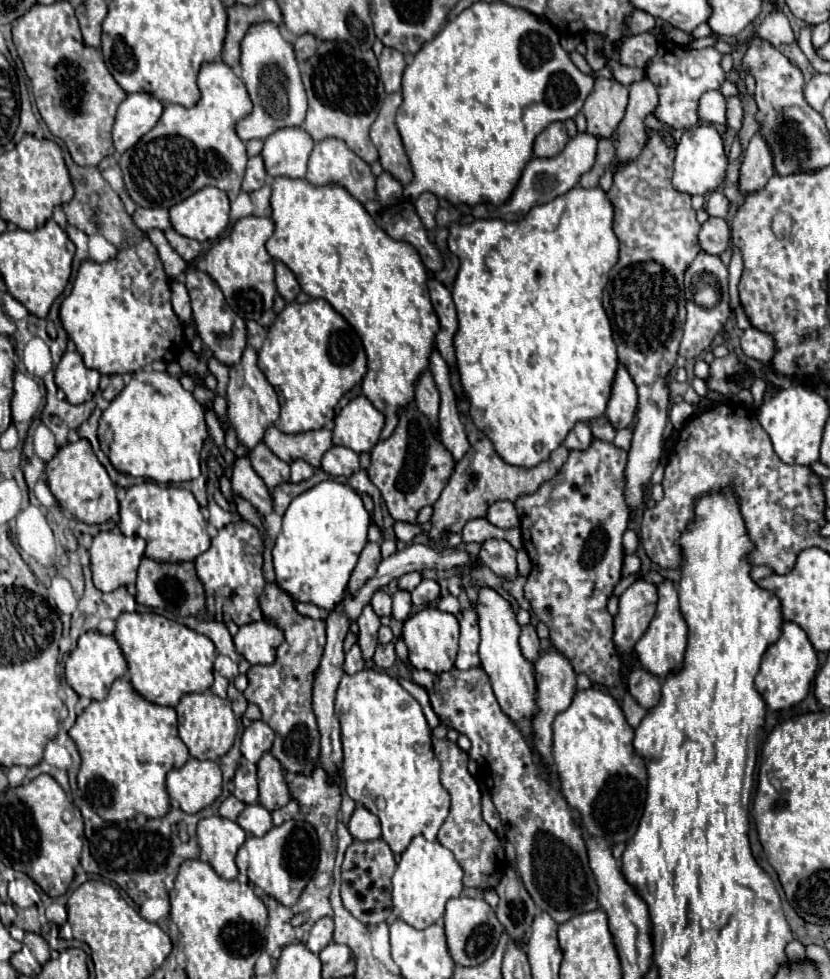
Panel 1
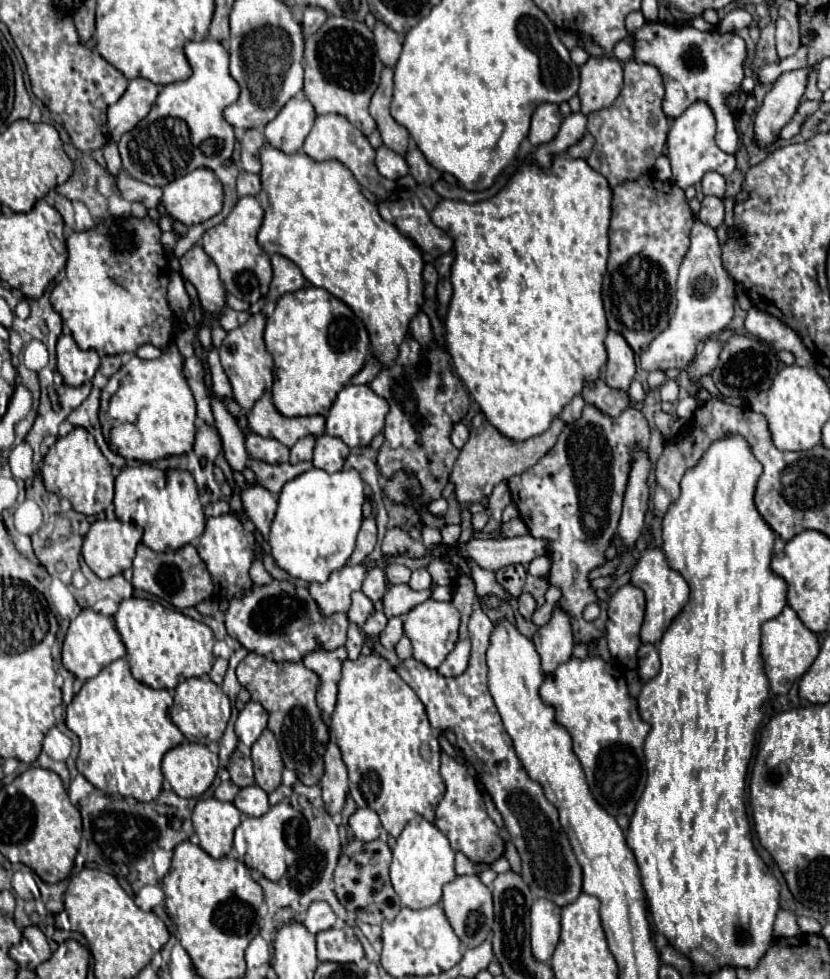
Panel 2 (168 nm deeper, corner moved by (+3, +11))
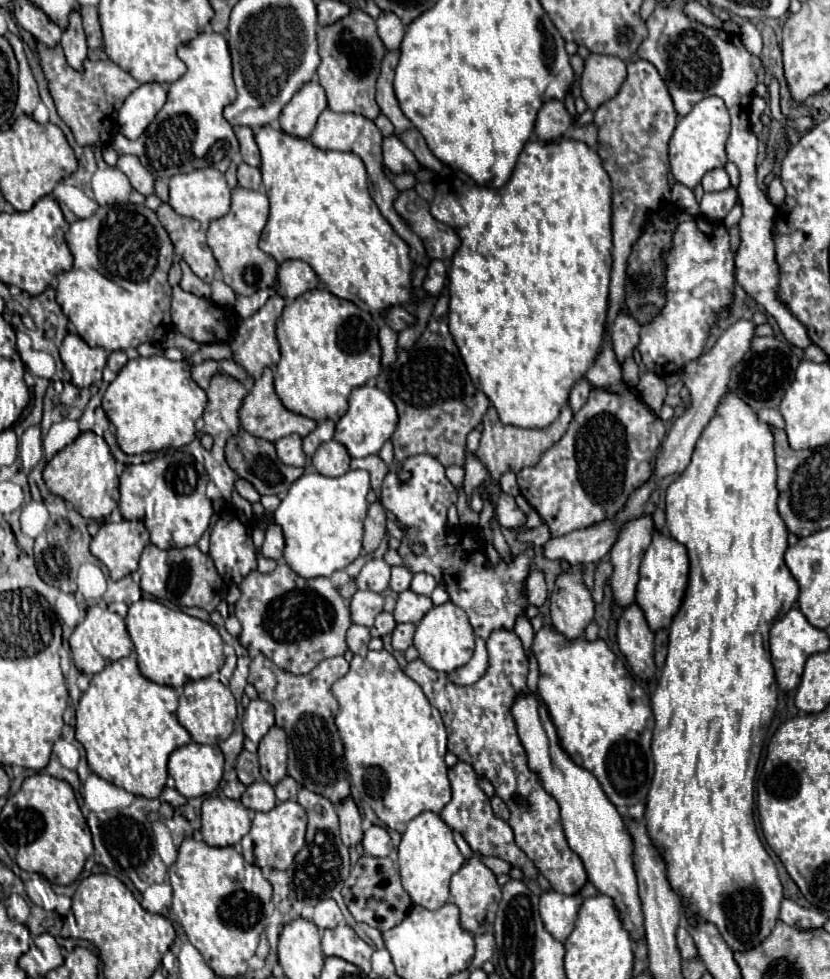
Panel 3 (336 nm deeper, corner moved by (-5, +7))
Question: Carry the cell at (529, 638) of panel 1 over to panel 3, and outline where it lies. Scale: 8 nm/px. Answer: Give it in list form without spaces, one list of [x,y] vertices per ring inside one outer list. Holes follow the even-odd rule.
[[[531,571],[527,577],[527,601],[529,605],[541,607],[547,599],[547,587],[541,571]]]

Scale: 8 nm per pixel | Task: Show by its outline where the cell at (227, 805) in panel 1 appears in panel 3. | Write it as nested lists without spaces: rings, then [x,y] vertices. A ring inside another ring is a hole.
[[[233,779],[233,781],[227,781],[227,785],[223,787],[223,793],[229,797],[229,799],[241,799],[245,791],[245,785],[239,783],[239,779]]]

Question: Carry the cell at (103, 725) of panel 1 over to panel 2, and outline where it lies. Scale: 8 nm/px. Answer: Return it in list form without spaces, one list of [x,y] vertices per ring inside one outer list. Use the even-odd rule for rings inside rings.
[[[125,657],[103,667],[97,677],[87,679],[67,705],[65,717],[67,727],[81,741],[79,773],[105,795],[119,793],[137,801],[153,801],[163,783],[163,755],[185,739],[169,717],[171,703],[173,695],[167,689],[151,689],[133,679]]]

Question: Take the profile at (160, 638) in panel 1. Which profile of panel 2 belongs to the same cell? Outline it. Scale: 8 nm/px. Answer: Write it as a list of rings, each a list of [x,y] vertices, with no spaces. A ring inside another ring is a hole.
[[[131,597],[119,603],[115,625],[127,647],[125,659],[131,665],[133,677],[153,689],[171,691],[189,677],[207,675],[213,667],[213,631],[205,623],[195,621],[181,611],[167,609],[157,601]]]

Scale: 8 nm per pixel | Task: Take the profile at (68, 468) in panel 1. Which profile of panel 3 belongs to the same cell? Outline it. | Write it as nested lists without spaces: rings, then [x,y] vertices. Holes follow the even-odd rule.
[[[93,431],[81,433],[71,445],[61,449],[45,467],[43,479],[53,495],[73,503],[75,509],[87,519],[105,519],[119,503],[119,477],[115,471],[115,459],[103,437]]]

